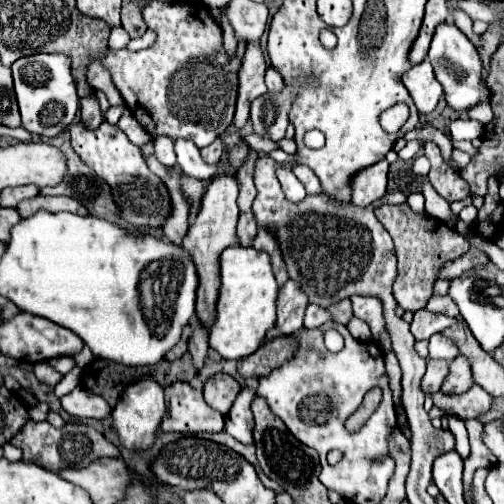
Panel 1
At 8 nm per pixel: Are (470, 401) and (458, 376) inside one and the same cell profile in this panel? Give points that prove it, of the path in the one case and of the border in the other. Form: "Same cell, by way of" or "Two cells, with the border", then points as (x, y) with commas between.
Two cells, with the border (440, 391), (445, 395), (462, 394), (469, 390), (469, 388), (474, 383)

